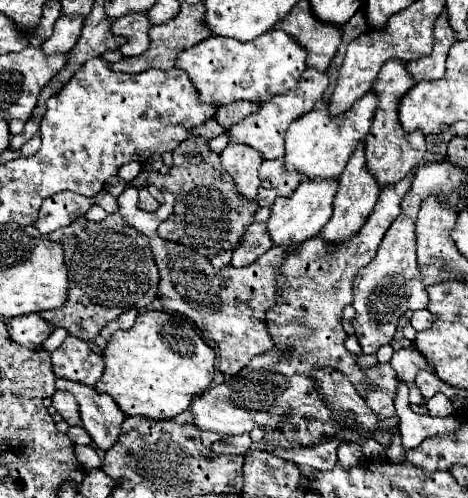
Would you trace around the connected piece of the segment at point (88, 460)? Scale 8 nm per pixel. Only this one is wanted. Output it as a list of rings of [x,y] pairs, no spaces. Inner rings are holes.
[[[77,445],[75,446],[75,453],[79,463],[83,466],[83,468],[102,468],[102,461],[92,447]]]

